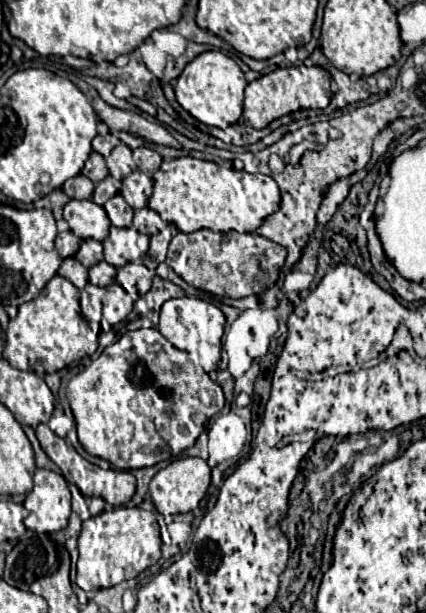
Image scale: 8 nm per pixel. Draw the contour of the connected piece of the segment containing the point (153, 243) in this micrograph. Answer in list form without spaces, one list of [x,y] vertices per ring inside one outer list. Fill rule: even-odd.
[[[166,228],[164,232],[158,232],[150,238],[149,249],[146,256],[143,259],[143,264],[151,269],[155,270],[157,266],[166,260],[166,250],[168,250],[168,244],[170,244],[170,230]],[[149,259],[154,262],[154,265],[149,264]]]

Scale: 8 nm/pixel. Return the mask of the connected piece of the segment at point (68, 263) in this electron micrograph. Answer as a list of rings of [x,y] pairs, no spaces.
[[[76,258],[62,260],[58,274],[64,276],[66,280],[70,280],[78,290],[82,290],[88,284],[88,270]]]

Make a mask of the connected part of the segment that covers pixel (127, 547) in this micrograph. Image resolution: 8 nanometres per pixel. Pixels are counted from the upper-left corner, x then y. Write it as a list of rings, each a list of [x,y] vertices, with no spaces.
[[[112,508],[104,510],[98,516],[92,516],[82,522],[82,532],[78,538],[78,564],[76,564],[76,584],[82,590],[100,590],[100,588],[110,588],[116,586],[124,580],[136,578],[140,572],[144,572],[148,566],[156,564],[160,558],[160,528],[156,522],[156,516],[152,512],[146,512],[142,508]]]

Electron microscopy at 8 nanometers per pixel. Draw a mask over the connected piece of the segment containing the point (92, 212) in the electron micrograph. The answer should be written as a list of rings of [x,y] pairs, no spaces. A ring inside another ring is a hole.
[[[70,200],[64,206],[64,220],[78,238],[92,238],[102,242],[108,236],[110,220],[104,208],[92,200]]]

